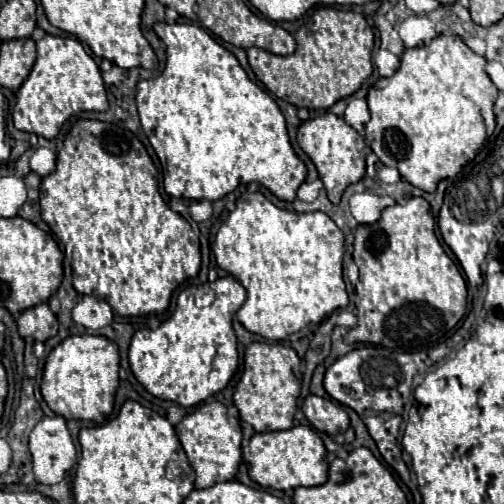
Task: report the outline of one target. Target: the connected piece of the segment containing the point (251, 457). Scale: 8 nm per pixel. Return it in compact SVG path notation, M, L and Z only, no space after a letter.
M298 425L286 431L256 433L250 443L242 449L244 461L248 463L250 477L268 489L294 489L294 487L318 487L328 479L326 447L316 431L308 425Z

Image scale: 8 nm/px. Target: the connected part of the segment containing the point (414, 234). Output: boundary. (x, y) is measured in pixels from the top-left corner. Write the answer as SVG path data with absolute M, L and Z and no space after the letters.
M412 197L404 205L392 205L382 211L380 221L374 225L358 225L354 237L354 263L358 265L359 280L355 291L360 297L358 303L358 325L344 337L346 343L374 343L396 351L424 351L444 343L458 321L465 316L467 287L454 261L442 249L434 233L434 215L430 203L422 197Z

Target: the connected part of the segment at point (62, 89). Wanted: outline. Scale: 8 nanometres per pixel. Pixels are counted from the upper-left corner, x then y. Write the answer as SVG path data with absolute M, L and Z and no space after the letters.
M44 35L36 41L38 57L28 79L18 89L14 107L14 127L26 133L36 133L54 139L62 125L80 111L108 111L106 89L96 61L84 51L82 43L74 37Z

